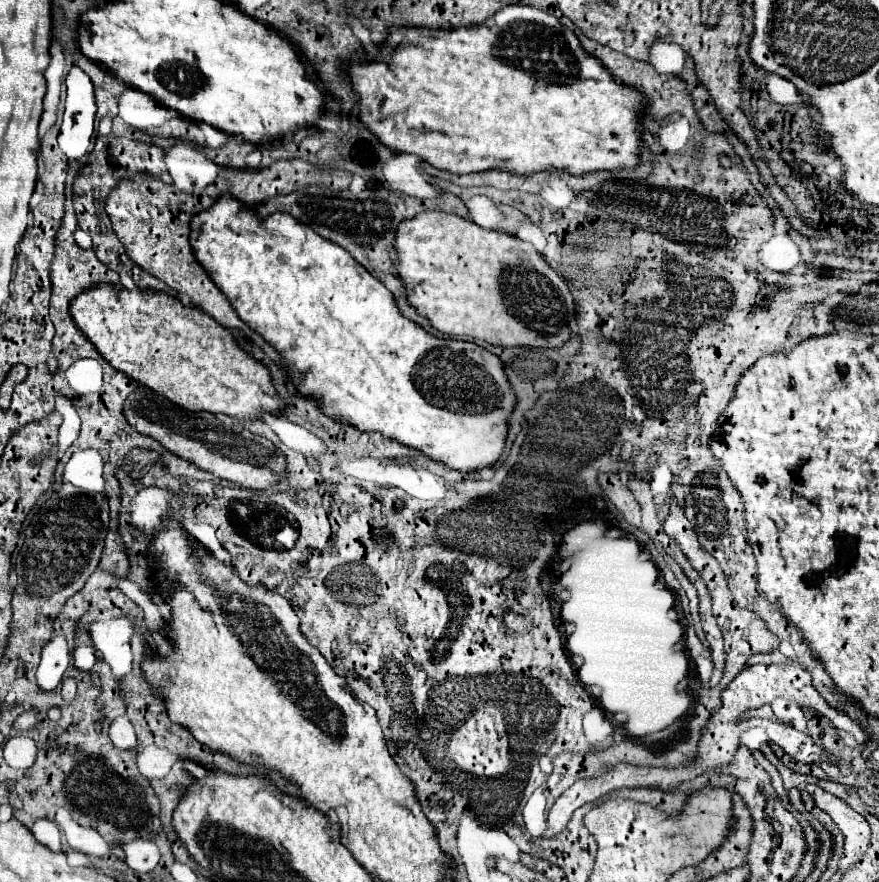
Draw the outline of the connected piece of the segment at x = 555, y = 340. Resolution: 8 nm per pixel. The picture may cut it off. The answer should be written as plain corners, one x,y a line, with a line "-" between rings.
420,212
416,214
414,218
410,220
404,220
402,224
398,224
396,228
396,240
394,240
394,250
396,250
396,260
398,260
398,266
394,268
394,274
400,278
402,286
406,288
406,298
408,298
408,304
412,308
416,308
416,312
424,318
430,320
430,324
444,332
444,334
450,334
450,336
470,336
470,338
476,338
476,340
486,340
494,346
548,346
548,348
554,348
554,346
562,346
568,336
570,336
570,318
574,318
574,298
568,290
568,284
564,282
562,276
558,276
548,264
546,260
536,252
536,248
528,242
522,242
510,234
504,234
504,232
498,232
498,230
486,230
486,228
480,228
476,224
472,224
470,220
466,218
460,218
456,214
446,214
446,212

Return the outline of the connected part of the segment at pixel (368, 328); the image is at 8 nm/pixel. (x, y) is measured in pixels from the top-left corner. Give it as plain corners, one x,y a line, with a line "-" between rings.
222,196
222,200
218,200
218,204
214,204
212,208
208,208
202,214
198,212
192,218
190,246
194,250
196,260
202,262
202,266
204,266
206,274
212,278
212,282
220,288
220,292
224,296
228,296
228,300
230,300
232,308
238,312
240,320
246,322
256,334
260,334
270,346
276,348
276,352
282,358
282,364
286,364
290,368
290,380
294,382
296,390
302,396
312,398
328,418
342,422
342,424
350,424
350,426
358,428
360,432
380,432
380,434
394,438
410,448
416,448
416,450
424,452
428,458
432,458
436,462
444,462
448,468
460,470
460,472
474,472
474,470
488,468
500,458
500,454
504,450
504,442
506,442
506,418
512,412
514,400
516,400
512,390
510,390
510,384
506,382
502,362
494,354
486,352
484,348
480,348
472,342
434,338
428,332
424,332
418,324
404,318
398,312
390,290
380,280
376,280
370,272
366,272
366,268
362,268
344,248
338,248
330,240
322,240
322,236
318,236
312,228
306,228
304,224
294,220
294,216
274,212
274,216
270,216
270,222
268,222
268,218
260,220
256,214
252,214
252,208
246,208
244,204
240,204
232,196

